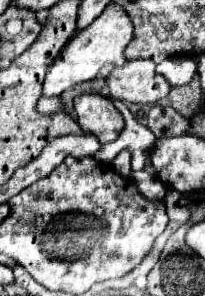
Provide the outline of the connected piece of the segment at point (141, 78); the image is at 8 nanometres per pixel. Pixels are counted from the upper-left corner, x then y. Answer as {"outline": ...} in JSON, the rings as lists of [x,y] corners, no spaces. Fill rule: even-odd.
{"outline":[[[136,58],[136,60],[126,60],[124,66],[118,66],[114,72],[108,74],[106,78],[108,84],[108,94],[116,100],[124,102],[136,102],[136,104],[152,104],[170,92],[170,84],[162,74],[156,74],[156,62],[150,58]]]}

